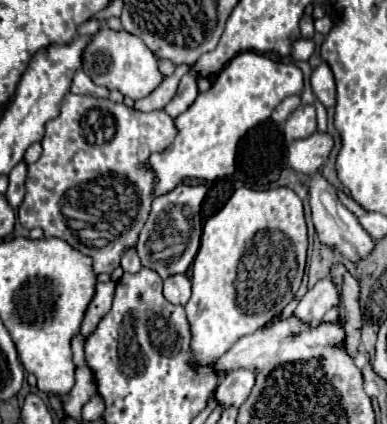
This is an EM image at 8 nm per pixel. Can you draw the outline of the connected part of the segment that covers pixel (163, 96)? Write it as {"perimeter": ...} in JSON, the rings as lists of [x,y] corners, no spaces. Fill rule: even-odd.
{"perimeter":[[[188,64],[178,66],[172,76],[166,76],[166,78],[162,80],[162,84],[160,84],[152,94],[148,94],[146,98],[140,98],[140,100],[134,104],[134,108],[136,108],[136,110],[142,110],[142,112],[152,112],[152,110],[164,108],[164,106],[172,100],[172,96],[176,94],[176,88],[178,88],[180,78],[182,78],[184,74],[188,74],[188,72],[192,72],[192,66],[188,66]]]}

